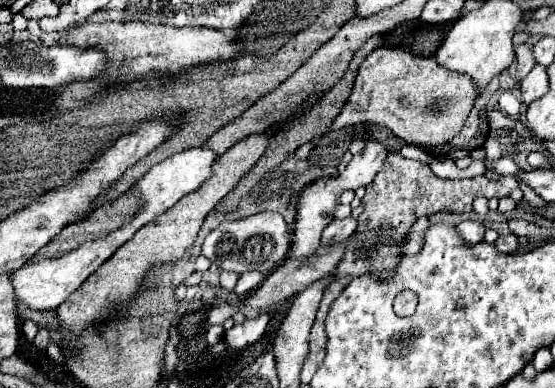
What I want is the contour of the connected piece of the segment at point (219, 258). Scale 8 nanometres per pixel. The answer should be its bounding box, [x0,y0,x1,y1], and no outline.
[202,211,292,275]

